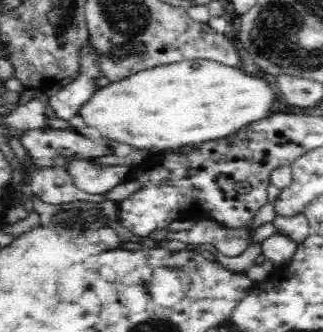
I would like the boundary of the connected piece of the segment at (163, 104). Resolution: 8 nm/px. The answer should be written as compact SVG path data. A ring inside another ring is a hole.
M192 59L153 67L119 82L110 82L106 87L96 87L77 115L87 127L97 129L103 141L107 137L117 143L129 143L137 149L177 150L234 135L241 127L267 117L275 99L277 95L265 79L251 77L242 68L226 67L215 60Z

